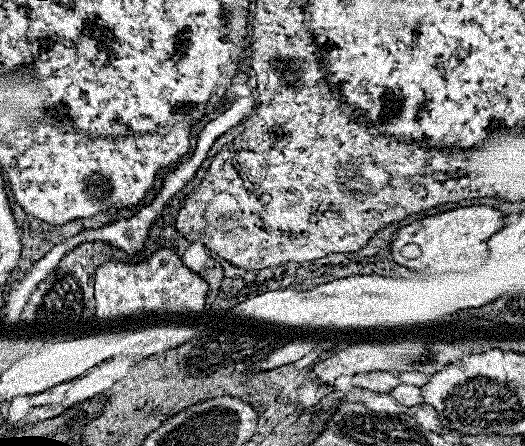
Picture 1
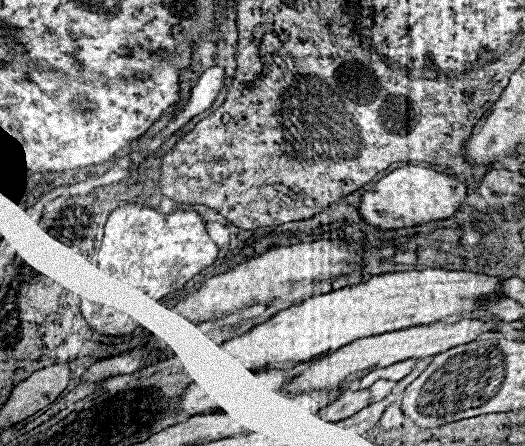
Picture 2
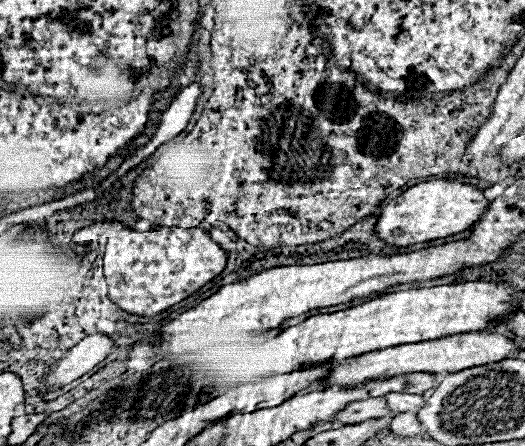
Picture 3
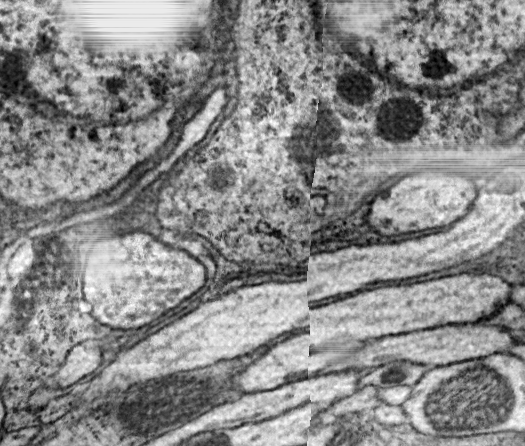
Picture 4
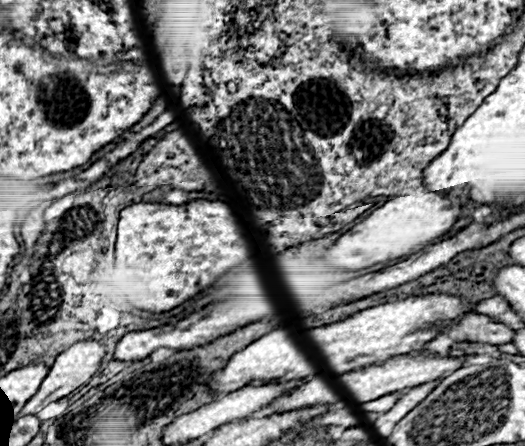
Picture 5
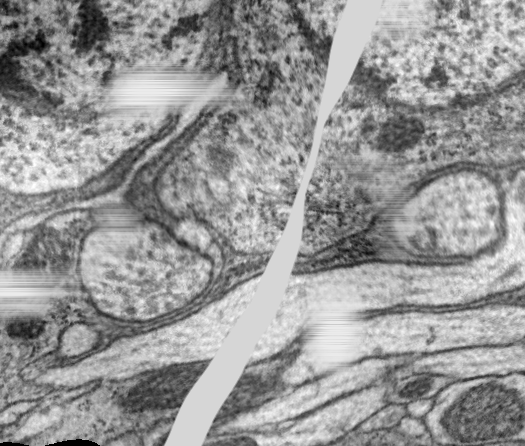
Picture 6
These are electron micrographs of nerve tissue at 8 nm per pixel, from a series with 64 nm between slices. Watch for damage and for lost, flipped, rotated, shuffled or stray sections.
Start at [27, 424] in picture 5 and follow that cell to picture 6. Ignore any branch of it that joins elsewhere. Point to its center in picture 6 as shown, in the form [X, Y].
[9, 416]

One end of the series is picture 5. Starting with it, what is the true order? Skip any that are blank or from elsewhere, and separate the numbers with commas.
5, 2, 3, 4, 6, 1

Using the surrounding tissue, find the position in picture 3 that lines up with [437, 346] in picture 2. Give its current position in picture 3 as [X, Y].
[449, 363]

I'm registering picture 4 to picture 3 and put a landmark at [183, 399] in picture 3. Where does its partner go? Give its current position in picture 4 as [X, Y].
[163, 415]

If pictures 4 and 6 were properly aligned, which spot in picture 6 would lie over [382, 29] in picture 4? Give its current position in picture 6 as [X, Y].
[382, 41]

